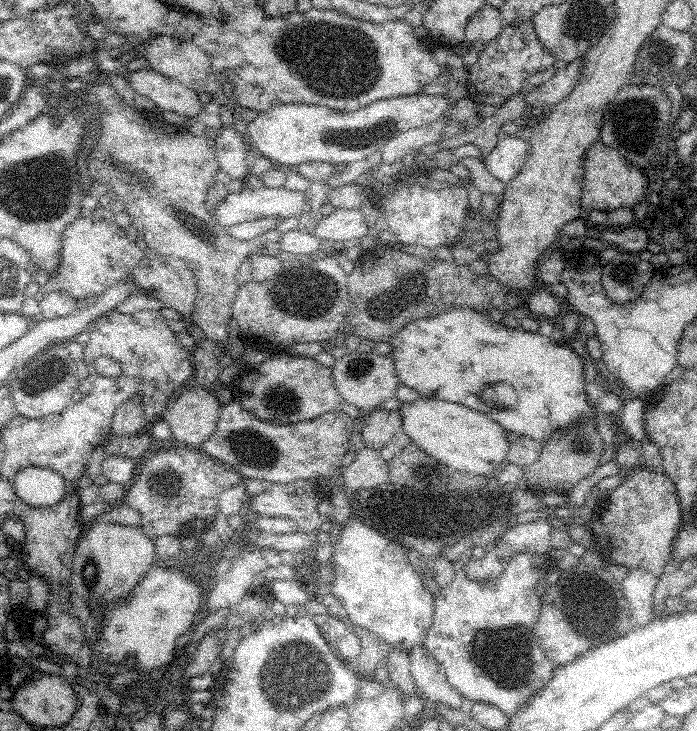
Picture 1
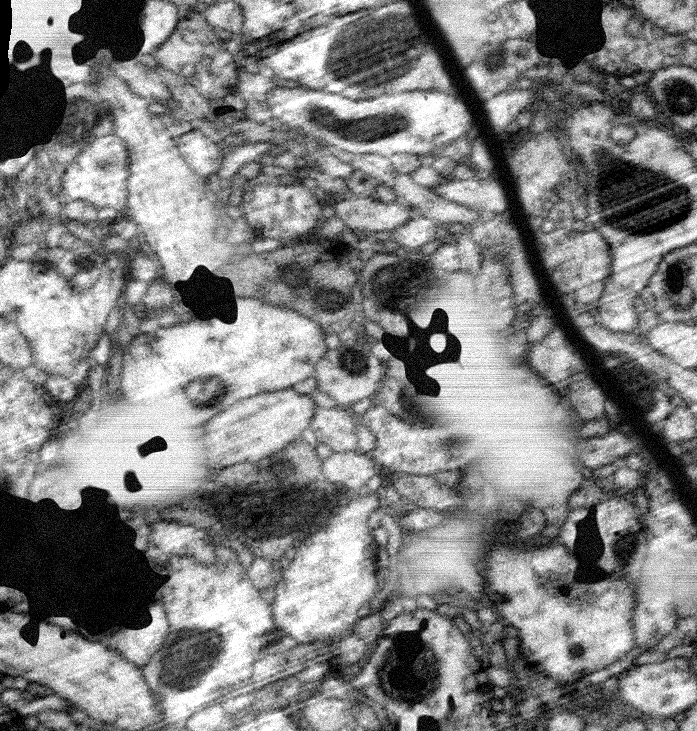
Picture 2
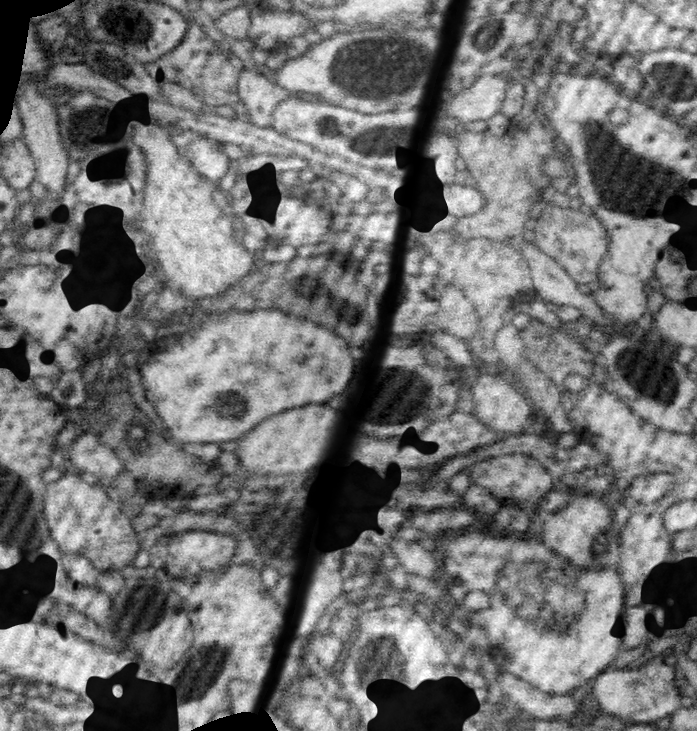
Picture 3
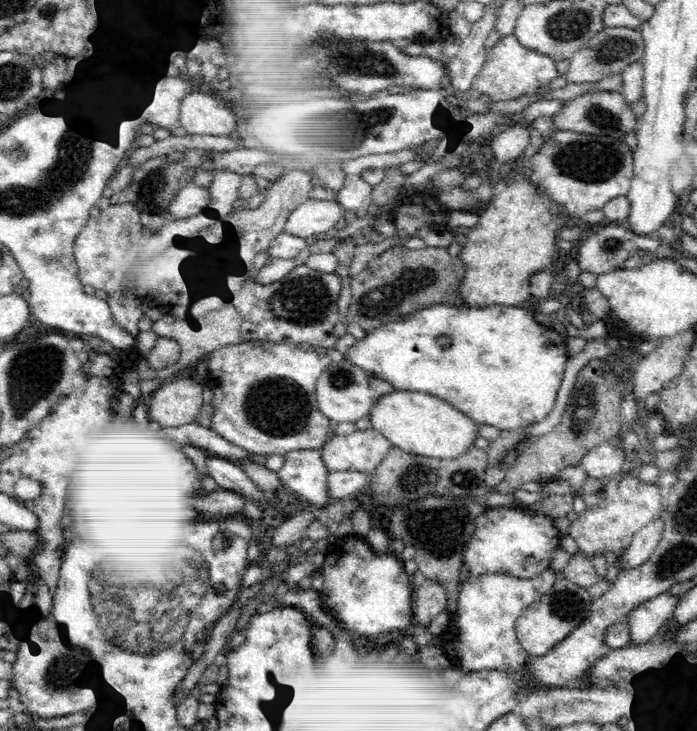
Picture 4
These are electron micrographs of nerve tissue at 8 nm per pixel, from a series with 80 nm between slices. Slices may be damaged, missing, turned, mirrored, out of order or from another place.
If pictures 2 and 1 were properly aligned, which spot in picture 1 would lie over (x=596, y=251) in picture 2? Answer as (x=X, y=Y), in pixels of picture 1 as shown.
(x=80, y=239)

